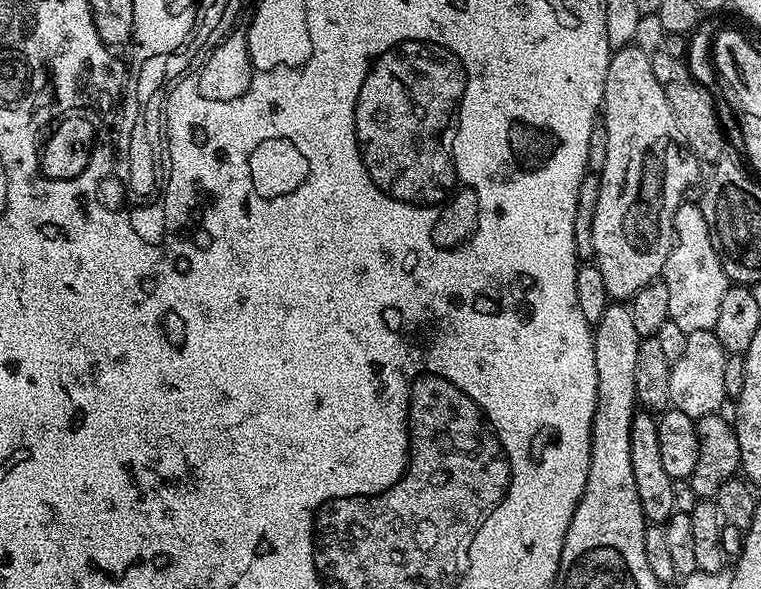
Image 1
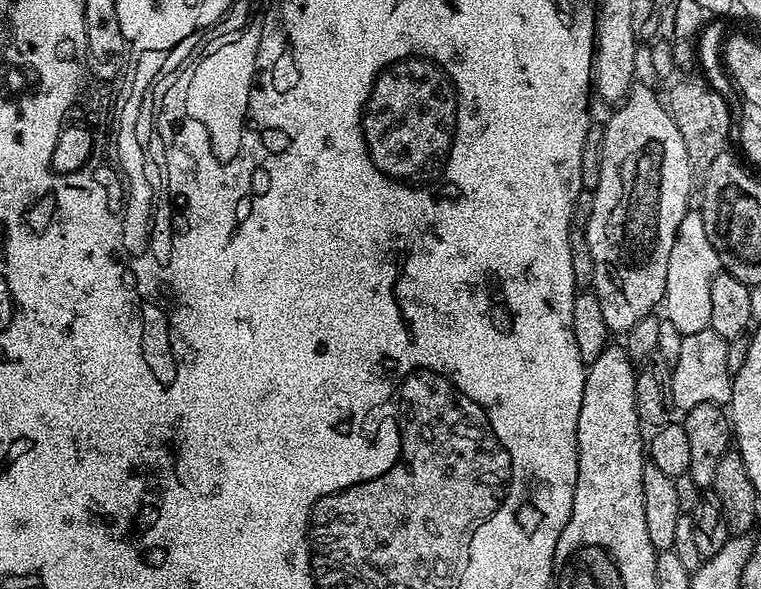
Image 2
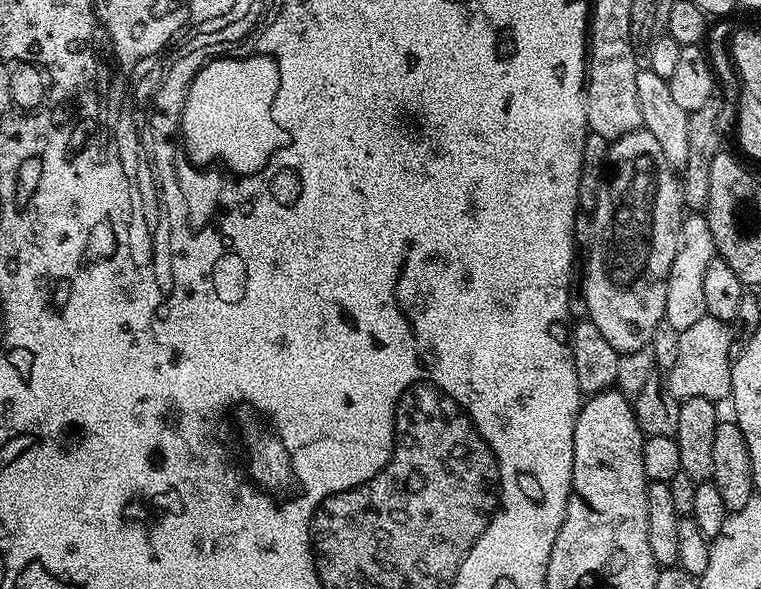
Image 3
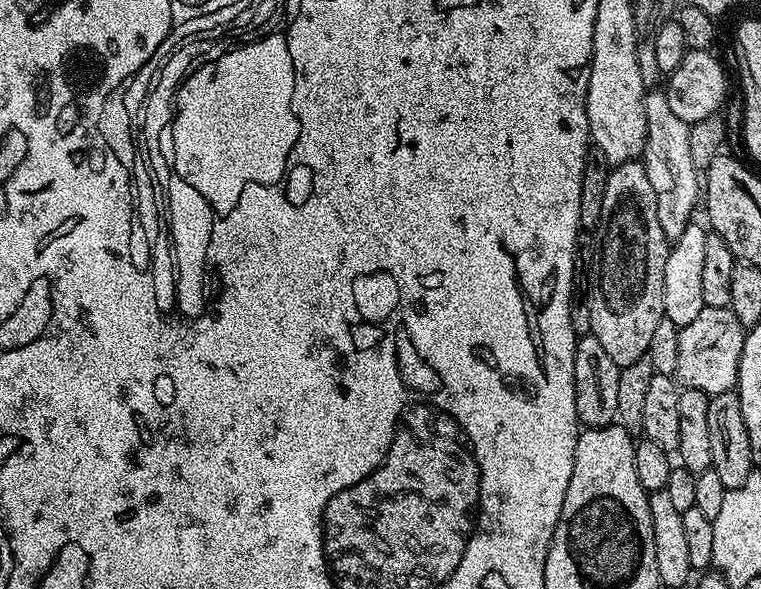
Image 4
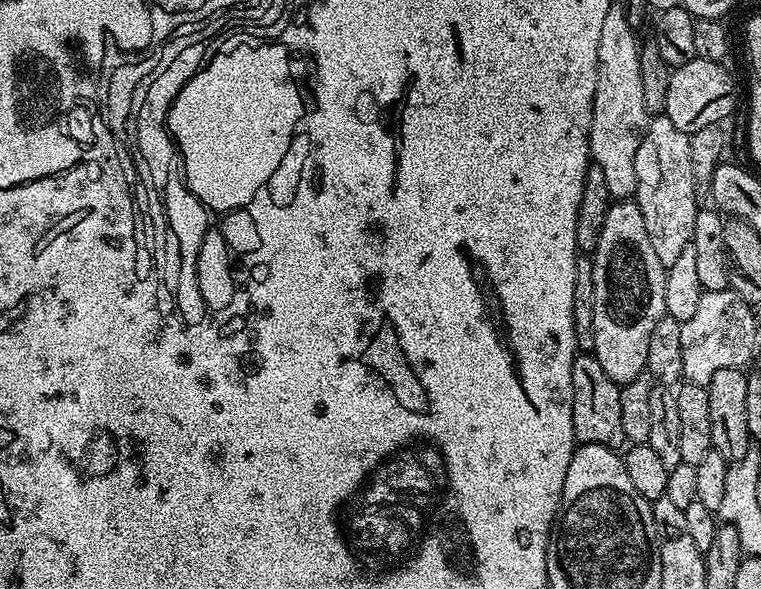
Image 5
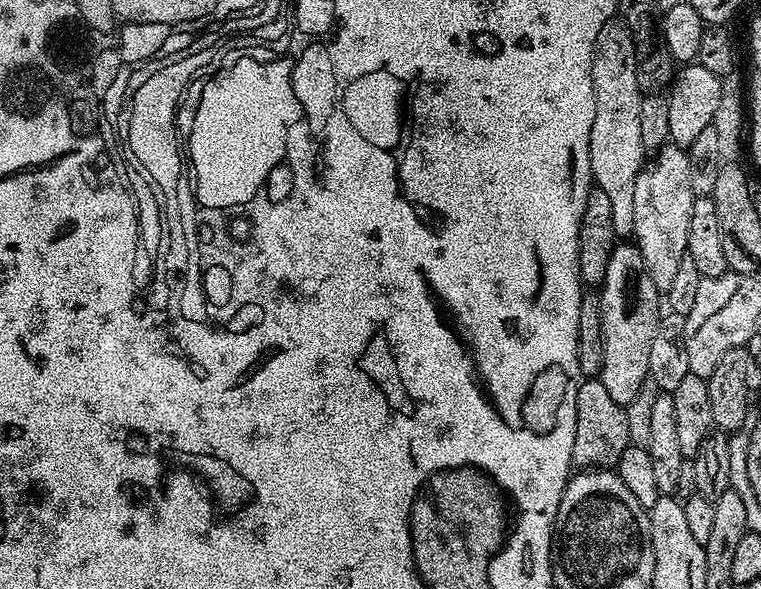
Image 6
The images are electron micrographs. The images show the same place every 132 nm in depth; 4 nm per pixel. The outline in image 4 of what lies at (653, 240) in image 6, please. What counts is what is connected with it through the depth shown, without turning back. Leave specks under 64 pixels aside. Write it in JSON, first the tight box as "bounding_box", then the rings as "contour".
{"bounding_box":[642,90,702,242],"contour":[[[648,90],[644,94],[646,110],[646,146],[642,163],[650,178],[650,186],[654,186],[656,195],[656,217],[662,234],[669,242],[677,240],[682,230],[693,223],[692,211],[696,208],[696,199],[702,196],[701,177],[694,174],[694,166],[690,163],[689,124],[682,122],[674,109],[670,107],[667,91]]]}

